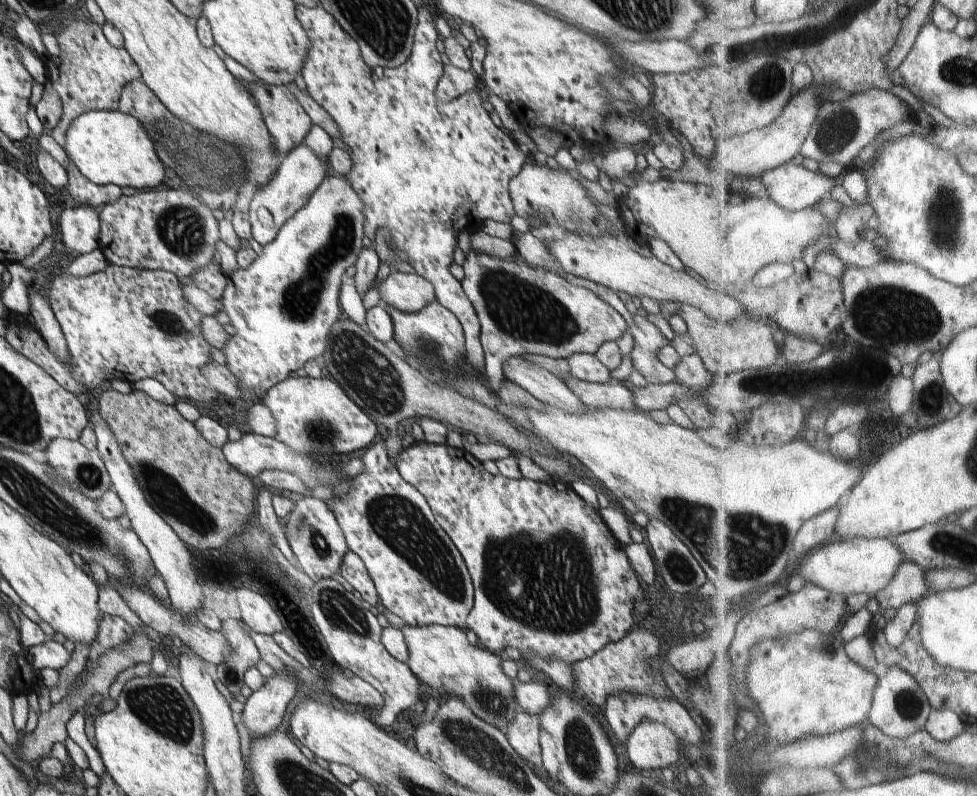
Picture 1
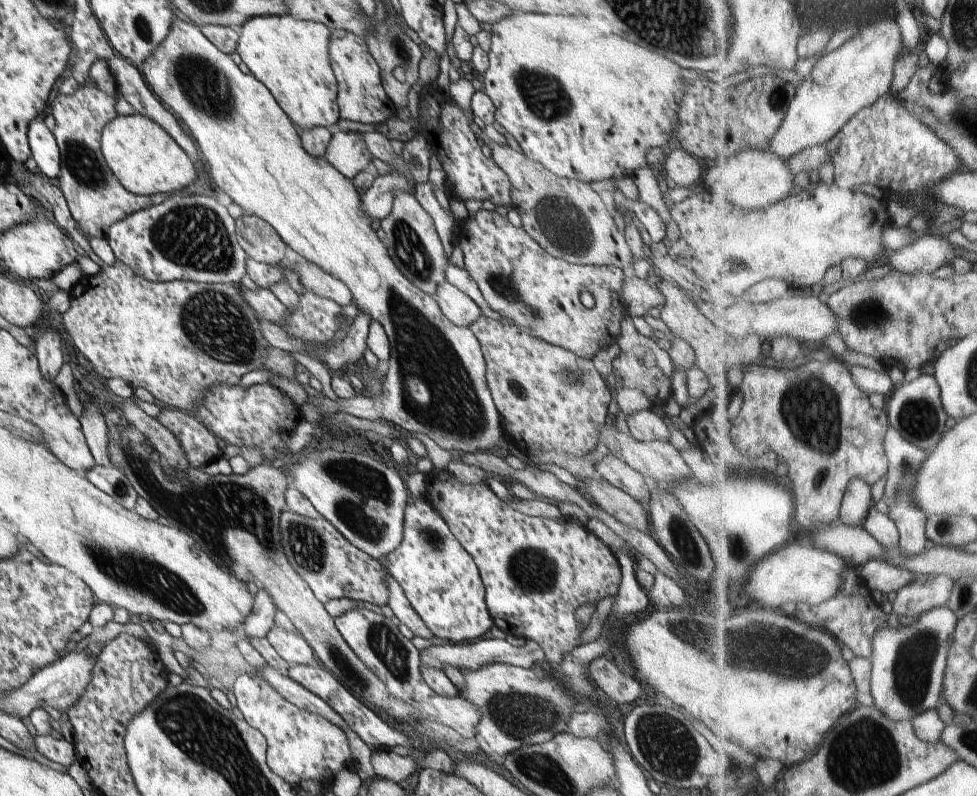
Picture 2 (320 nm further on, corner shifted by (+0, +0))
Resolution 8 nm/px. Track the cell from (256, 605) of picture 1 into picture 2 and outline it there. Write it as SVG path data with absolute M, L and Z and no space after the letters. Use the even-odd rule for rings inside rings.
M275 626L266 638L281 658L290 665L316 665L318 663L312 647L304 637L298 634L289 633Z

